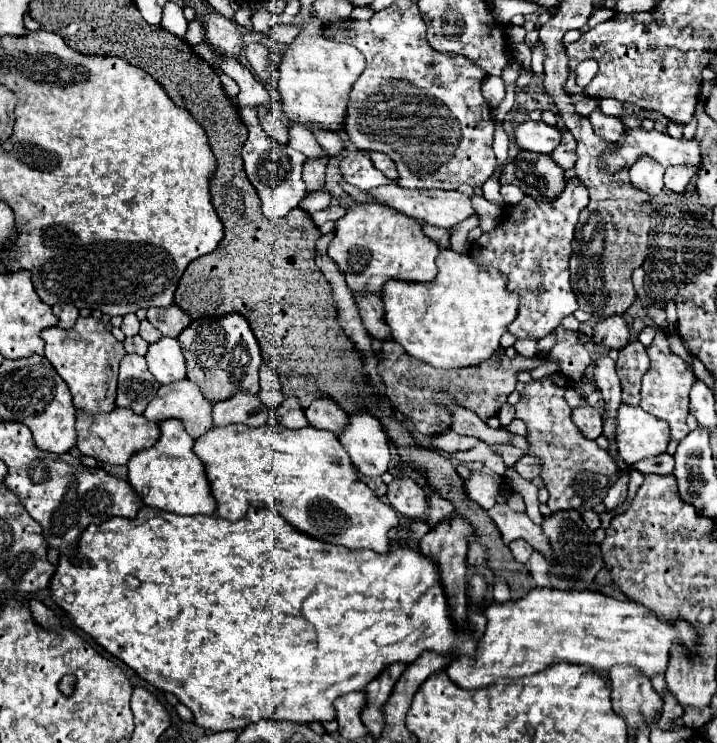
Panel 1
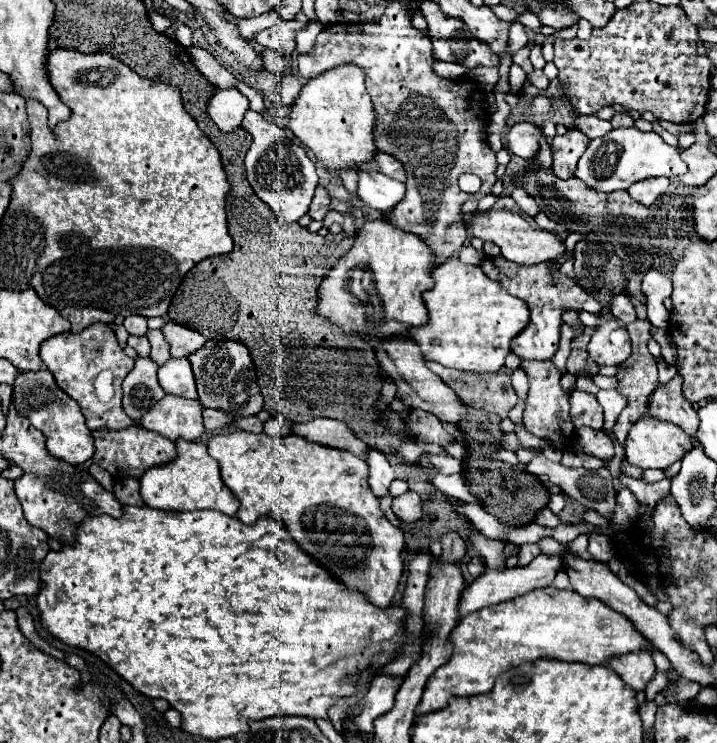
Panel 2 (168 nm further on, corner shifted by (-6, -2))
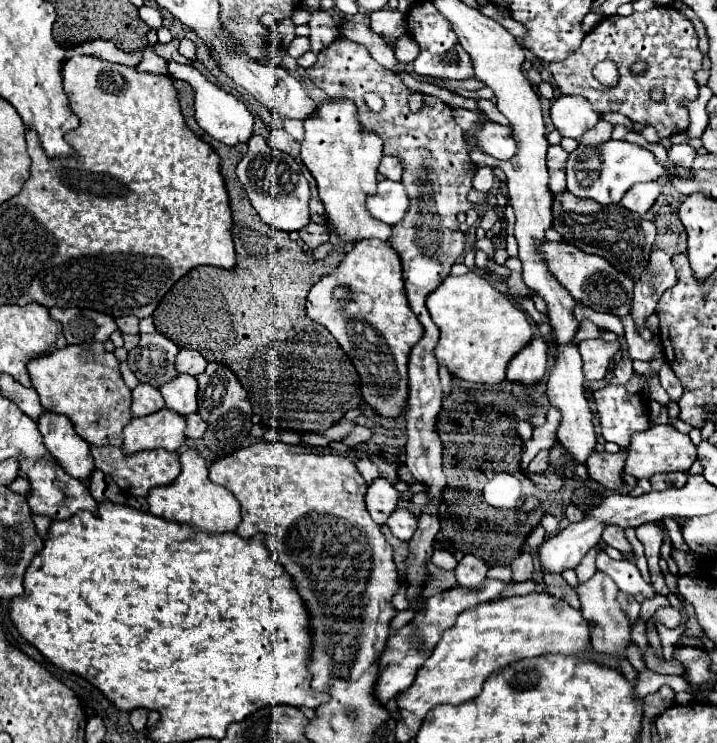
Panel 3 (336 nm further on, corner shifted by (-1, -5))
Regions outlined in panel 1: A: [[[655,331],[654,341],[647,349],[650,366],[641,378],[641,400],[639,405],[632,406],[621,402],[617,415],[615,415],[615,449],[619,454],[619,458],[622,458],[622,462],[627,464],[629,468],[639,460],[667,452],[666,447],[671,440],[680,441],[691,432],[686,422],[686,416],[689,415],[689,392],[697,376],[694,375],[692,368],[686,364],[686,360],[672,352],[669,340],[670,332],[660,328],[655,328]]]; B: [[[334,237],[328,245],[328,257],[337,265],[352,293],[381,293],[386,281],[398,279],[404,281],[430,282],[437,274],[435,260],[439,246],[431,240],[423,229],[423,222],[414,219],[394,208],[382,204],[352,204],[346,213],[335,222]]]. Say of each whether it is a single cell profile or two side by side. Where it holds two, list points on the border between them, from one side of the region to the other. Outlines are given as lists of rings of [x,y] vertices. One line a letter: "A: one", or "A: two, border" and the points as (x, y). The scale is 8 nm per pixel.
A: two, border (638, 405), (666, 423), (670, 440)
B: one

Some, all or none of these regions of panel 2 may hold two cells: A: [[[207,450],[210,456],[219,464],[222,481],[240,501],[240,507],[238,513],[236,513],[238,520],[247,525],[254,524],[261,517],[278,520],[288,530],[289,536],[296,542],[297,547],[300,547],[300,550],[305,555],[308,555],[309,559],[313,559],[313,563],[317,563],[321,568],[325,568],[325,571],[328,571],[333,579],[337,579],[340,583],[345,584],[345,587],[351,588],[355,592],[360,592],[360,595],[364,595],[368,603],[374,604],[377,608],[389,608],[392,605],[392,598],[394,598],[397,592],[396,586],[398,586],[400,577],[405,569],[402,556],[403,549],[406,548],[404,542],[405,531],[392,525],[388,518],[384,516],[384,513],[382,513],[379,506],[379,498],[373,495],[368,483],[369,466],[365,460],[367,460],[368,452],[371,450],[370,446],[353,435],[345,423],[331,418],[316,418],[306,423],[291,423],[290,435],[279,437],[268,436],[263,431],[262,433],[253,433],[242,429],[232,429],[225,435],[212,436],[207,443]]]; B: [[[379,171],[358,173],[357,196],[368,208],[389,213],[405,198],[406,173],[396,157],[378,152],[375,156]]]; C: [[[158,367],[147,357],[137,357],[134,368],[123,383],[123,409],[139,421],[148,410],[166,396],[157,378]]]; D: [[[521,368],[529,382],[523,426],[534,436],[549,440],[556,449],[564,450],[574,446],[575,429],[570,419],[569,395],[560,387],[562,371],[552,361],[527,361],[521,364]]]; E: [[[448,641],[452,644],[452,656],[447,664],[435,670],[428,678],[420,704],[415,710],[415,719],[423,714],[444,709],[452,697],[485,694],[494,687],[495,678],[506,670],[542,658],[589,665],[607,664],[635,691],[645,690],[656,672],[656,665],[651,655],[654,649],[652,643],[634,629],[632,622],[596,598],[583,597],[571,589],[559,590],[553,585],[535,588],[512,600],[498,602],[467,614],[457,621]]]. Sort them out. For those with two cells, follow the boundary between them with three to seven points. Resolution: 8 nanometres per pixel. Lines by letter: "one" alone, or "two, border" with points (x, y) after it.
A: two, border (291, 433), (311, 443), (347, 450), (364, 461)
B: two, border (379, 170), (381, 173), (404, 183)
C: one
D: one
E: two, border (650, 651), (643, 648), (637, 651), (612, 655), (607, 660), (607, 663)

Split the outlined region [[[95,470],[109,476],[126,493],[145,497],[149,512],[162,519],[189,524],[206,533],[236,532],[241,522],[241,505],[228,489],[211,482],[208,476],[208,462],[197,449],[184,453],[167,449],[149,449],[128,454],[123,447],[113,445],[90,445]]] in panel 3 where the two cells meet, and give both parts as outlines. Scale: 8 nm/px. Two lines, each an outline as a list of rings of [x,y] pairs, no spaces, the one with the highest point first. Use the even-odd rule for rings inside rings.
[[[90,445],[90,453],[94,458],[95,470],[109,476],[129,496],[146,498],[151,488],[172,483],[181,471],[179,453],[162,448],[141,450],[128,454],[122,446],[102,445],[102,447],[97,447],[96,445]]]
[[[187,449],[179,456],[181,471],[172,483],[153,487],[148,491],[146,501],[149,512],[162,519],[189,524],[206,533],[236,532],[241,522],[241,505],[228,489],[211,482],[208,476],[208,462],[197,449]]]

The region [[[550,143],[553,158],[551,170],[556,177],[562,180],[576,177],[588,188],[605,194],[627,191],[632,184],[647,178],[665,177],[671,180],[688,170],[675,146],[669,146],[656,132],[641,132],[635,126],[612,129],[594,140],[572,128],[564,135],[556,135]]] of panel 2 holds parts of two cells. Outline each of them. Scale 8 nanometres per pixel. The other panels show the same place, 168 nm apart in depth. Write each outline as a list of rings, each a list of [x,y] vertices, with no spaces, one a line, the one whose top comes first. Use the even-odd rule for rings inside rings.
[[[637,127],[612,129],[603,137],[590,140],[584,154],[577,161],[574,177],[582,180],[588,188],[611,194],[627,191],[639,180],[653,177],[673,177],[684,175],[688,168],[675,146],[669,146],[656,132],[641,132]]]
[[[572,128],[568,129],[564,135],[556,135],[550,140],[550,143],[553,174],[562,180],[574,177],[577,161],[584,154],[590,139],[584,133]]]

